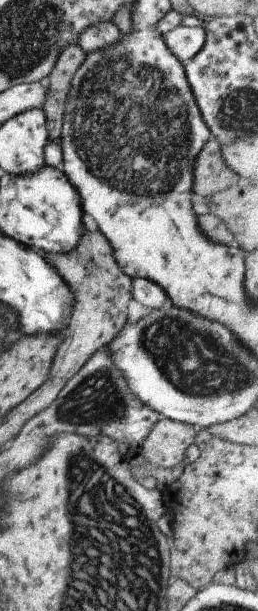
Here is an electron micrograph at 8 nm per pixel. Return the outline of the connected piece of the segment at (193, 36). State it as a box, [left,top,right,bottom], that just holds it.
[163,25,206,64]

